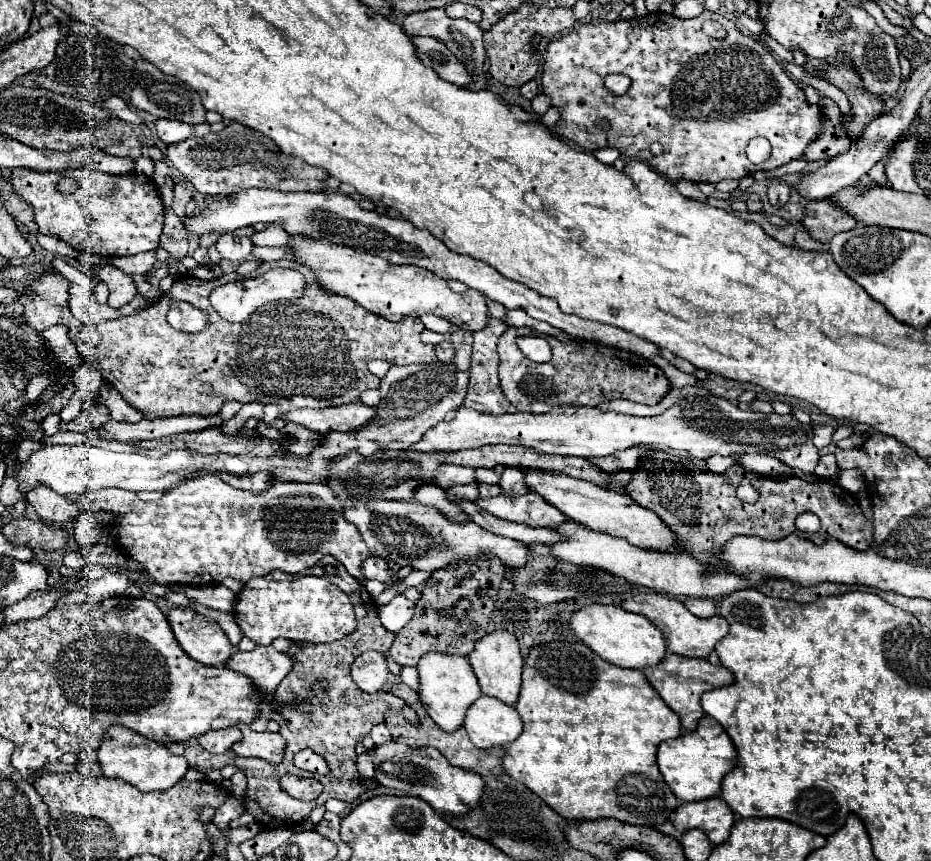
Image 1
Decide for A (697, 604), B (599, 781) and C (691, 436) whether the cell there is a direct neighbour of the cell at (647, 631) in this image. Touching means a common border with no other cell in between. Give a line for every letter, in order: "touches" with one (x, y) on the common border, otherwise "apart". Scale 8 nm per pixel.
A: apart
B: touches (608, 661)
C: apart

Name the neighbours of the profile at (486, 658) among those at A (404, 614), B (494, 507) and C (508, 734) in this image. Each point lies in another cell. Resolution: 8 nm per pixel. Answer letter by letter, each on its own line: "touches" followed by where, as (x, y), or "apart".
A: apart
B: apart
C: touches (498, 699)

